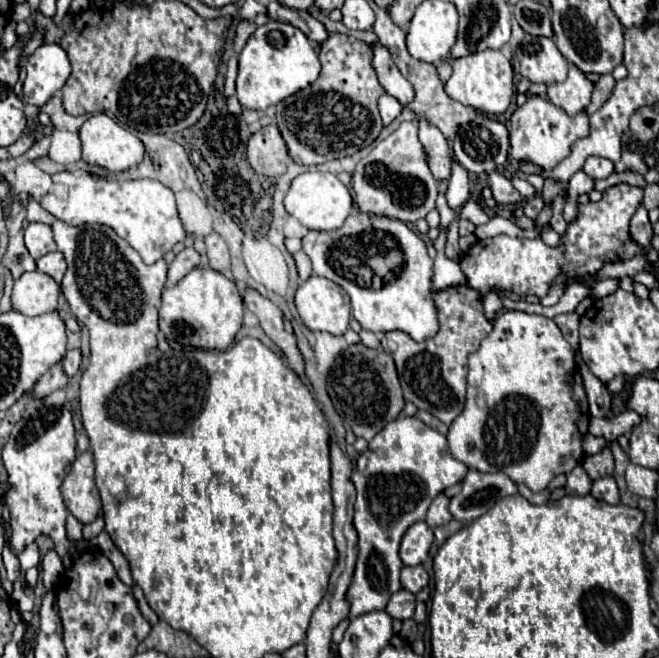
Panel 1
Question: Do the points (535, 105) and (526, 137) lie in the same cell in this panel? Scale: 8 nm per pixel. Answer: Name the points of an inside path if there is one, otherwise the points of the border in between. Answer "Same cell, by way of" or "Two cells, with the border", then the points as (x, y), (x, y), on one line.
Same cell, by way of (529, 111)

